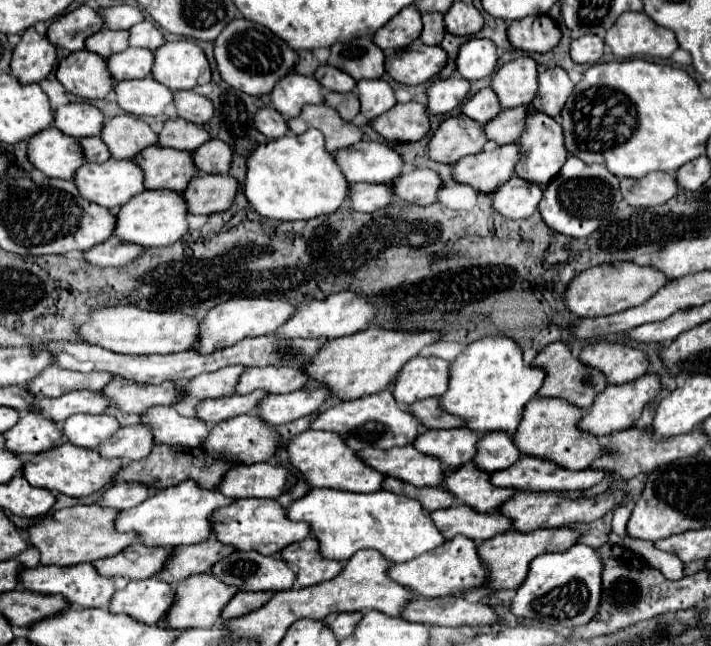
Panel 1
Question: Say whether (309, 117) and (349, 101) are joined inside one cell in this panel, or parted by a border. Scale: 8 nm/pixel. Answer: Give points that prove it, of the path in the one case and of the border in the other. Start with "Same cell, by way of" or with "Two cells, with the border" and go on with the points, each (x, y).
Two cells, with the border (324, 104), (327, 104), (330, 108), (335, 109), (335, 111), (337, 111), (338, 113), (338, 116), (341, 117), (342, 120), (353, 122)

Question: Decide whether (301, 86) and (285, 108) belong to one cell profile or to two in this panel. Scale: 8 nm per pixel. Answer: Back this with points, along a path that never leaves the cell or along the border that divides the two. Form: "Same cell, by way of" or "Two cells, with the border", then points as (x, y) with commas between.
Same cell, by way of (292, 96)

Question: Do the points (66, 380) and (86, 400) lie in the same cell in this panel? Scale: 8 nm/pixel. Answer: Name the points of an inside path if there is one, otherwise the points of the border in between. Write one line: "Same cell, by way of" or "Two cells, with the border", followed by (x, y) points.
Two cells, with the border (38, 398), (48, 397), (56, 399), (61, 397), (61, 395), (65, 395), (65, 393), (76, 390), (102, 392)

